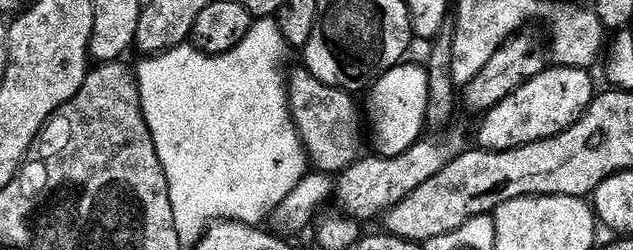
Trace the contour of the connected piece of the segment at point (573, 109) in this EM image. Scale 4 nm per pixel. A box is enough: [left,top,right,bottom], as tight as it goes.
[478,65,597,150]

